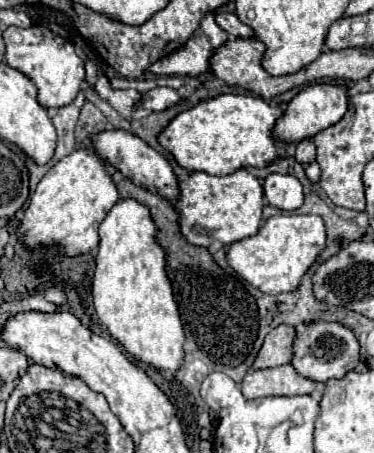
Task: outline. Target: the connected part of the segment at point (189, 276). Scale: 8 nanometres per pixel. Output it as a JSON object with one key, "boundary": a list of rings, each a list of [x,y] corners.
{"boundary":[[[115,171],[111,179],[115,181],[121,199],[135,199],[151,211],[151,219],[157,227],[157,243],[165,249],[167,255],[165,271],[173,285],[173,295],[181,313],[185,335],[193,339],[211,361],[229,367],[239,365],[253,349],[253,341],[257,337],[259,327],[255,299],[251,297],[251,293],[243,287],[239,277],[223,271],[213,261],[211,253],[205,247],[189,245],[181,237],[177,213],[167,199],[143,187],[137,187],[135,183],[131,183],[131,179],[123,177],[119,171]]]}

